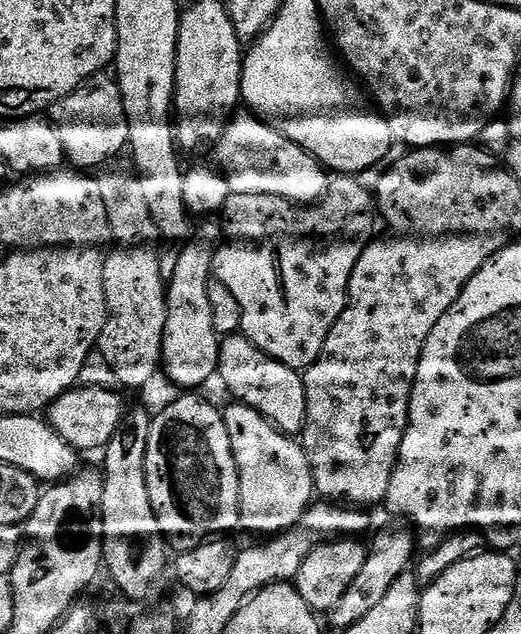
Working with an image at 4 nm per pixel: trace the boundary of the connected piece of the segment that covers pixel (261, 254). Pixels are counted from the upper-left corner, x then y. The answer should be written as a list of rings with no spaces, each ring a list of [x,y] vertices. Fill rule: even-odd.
[[[335,175],[330,178],[327,192],[324,193],[323,198],[315,202],[314,205],[296,205],[294,201],[286,201],[277,195],[237,195],[233,193],[228,201],[223,204],[221,221],[225,226],[226,240],[228,237],[231,242],[228,245],[227,242],[220,244],[219,248],[215,250],[213,277],[214,280],[225,283],[225,287],[229,287],[230,293],[236,297],[237,303],[241,306],[243,312],[241,315],[242,336],[246,337],[248,341],[252,341],[265,355],[285,363],[290,369],[307,370],[321,355],[321,351],[325,347],[325,339],[329,339],[329,331],[333,331],[333,323],[337,323],[341,311],[345,311],[353,267],[357,267],[357,259],[361,259],[361,255],[367,250],[368,245],[376,236],[377,202],[372,190],[368,186],[361,184],[358,176]]]

